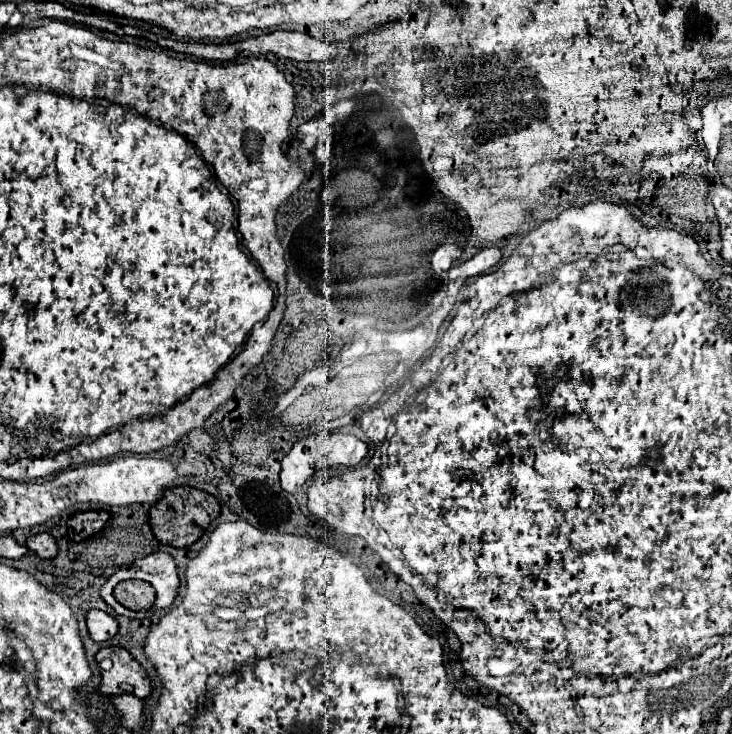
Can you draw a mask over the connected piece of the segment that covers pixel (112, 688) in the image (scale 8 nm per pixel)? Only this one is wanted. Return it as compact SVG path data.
M121 647L99 649L95 661L101 671L99 693L105 696L135 695L145 699L151 693L151 681L143 675L143 667Z

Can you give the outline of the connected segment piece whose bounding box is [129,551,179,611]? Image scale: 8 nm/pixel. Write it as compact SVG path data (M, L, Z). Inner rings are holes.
M155 551L143 559L137 559L133 565L129 565L129 571L133 571L133 579L145 579L147 583L153 583L153 589L157 591L157 603L151 607L153 611L167 609L177 597L179 577L175 561L169 553Z

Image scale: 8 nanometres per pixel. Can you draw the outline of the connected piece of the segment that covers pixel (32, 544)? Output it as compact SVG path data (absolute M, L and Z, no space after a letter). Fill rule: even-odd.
M39 533L39 535L29 537L27 547L29 547L29 551L33 551L41 559L51 559L51 557L57 555L55 539L49 533Z

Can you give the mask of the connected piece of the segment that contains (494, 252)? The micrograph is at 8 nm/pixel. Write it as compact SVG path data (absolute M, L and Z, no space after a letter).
M491 247L491 249L481 249L479 253L475 253L469 261L473 261L473 267L475 271L481 273L487 273L491 267L495 267L499 261L501 261L501 251L497 247Z

